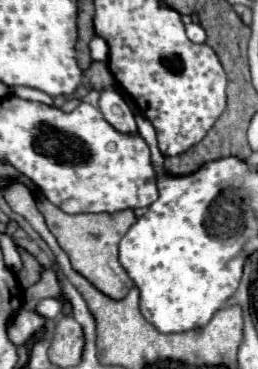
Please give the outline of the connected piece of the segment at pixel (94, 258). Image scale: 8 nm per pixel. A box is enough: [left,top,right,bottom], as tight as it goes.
[18,176,136,300]

